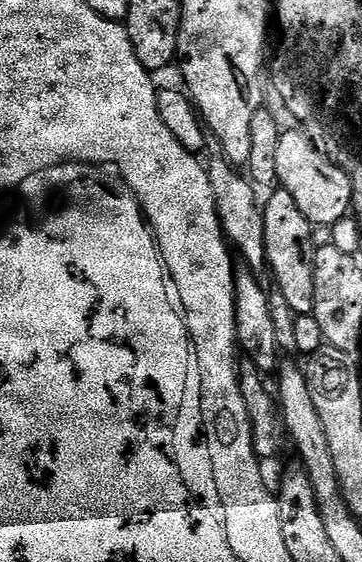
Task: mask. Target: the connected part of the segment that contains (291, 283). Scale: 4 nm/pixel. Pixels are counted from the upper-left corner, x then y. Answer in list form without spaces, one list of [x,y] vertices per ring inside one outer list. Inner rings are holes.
[[[277,187],[269,200],[263,201],[266,222],[266,248],[270,273],[280,287],[280,296],[286,307],[296,316],[310,316],[314,310],[314,266],[317,241],[312,241],[313,224],[298,210],[298,202],[286,191]]]

